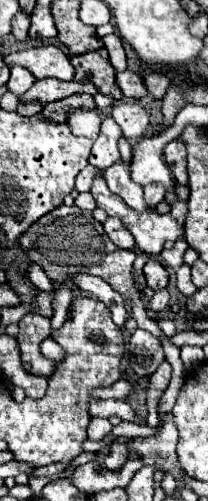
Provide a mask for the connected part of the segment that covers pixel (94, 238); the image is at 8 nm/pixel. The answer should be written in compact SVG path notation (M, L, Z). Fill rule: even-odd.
M58 206L52 212L48 212L46 216L42 216L40 220L36 220L36 224L32 224L20 238L18 238L18 246L26 252L28 256L28 264L38 264L46 276L56 282L56 284L64 284L66 280L70 280L70 276L74 274L92 274L98 276L102 280L106 280L118 294L122 294L122 298L126 298L132 306L132 316L138 324L138 328L148 330L152 336L156 336L164 348L166 360L172 364L174 372L172 372L172 380L168 390L162 396L162 404L158 408L158 428L162 426L162 414L168 414L174 406L174 400L178 396L178 388L182 386L184 380L184 364L180 360L180 348L174 346L168 336L162 334L162 330L158 328L156 320L152 320L146 312L146 306L134 286L132 280L132 264L136 260L136 252L134 250L122 250L118 246L112 244L112 240L104 234L104 228L98 220L92 218L92 212L88 210L80 210L78 206Z

